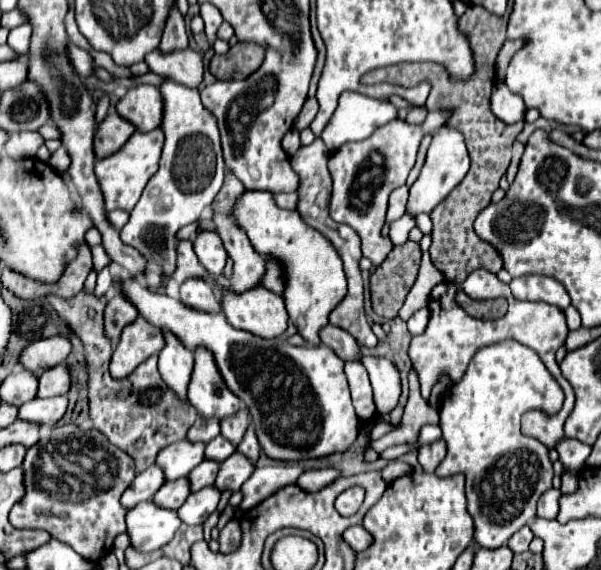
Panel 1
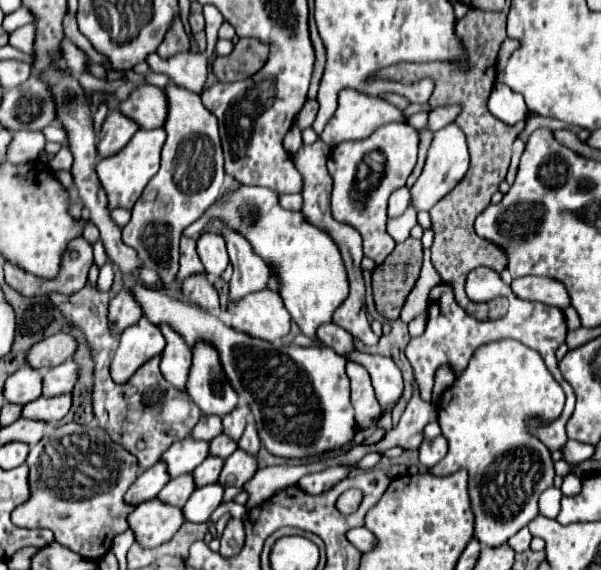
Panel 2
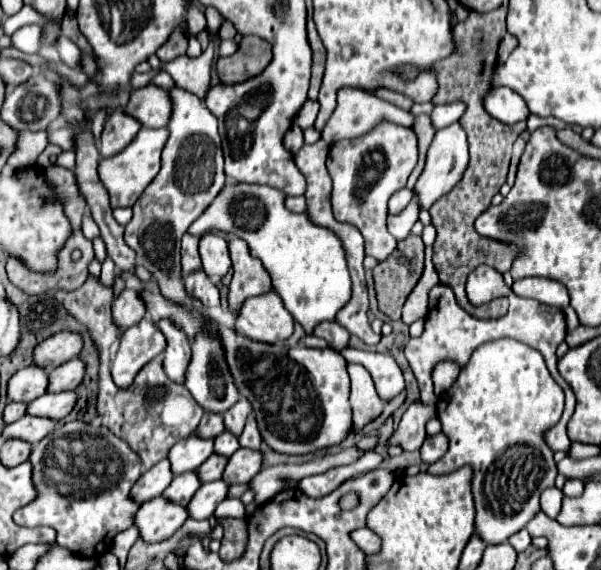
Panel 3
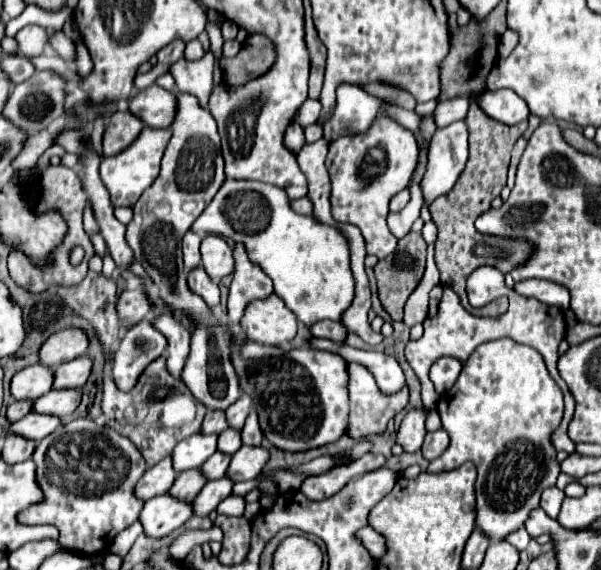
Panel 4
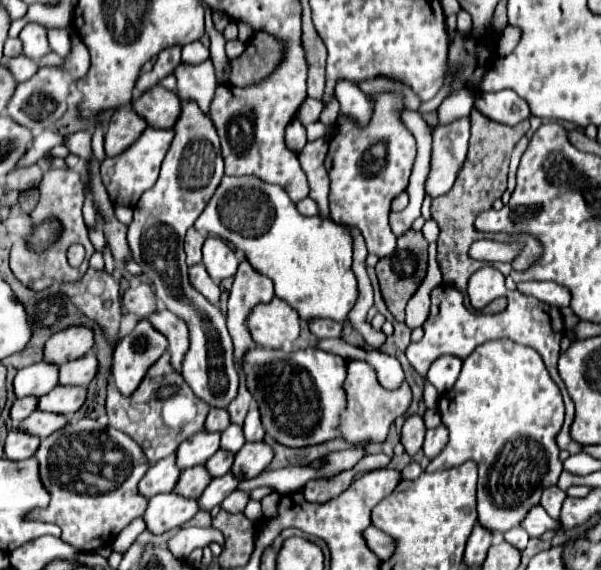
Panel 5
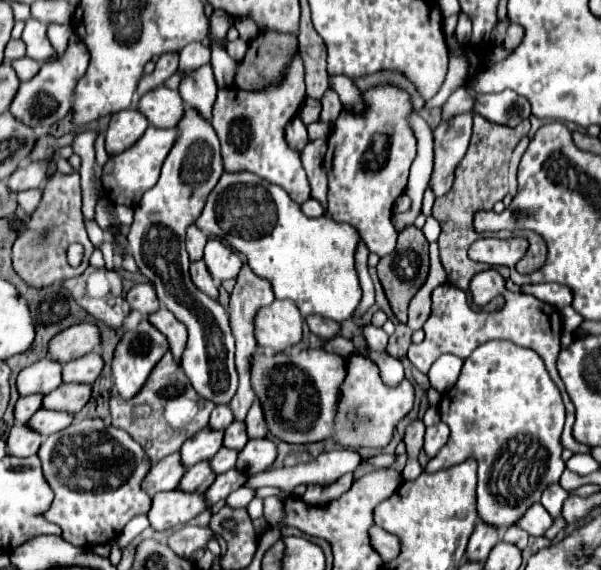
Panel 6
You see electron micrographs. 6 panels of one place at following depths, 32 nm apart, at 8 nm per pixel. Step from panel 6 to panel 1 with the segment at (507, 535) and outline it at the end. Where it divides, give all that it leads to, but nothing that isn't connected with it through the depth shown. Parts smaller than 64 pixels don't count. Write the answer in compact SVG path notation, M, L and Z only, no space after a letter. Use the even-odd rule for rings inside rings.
M524 526L524 528L520 528L520 530L508 540L508 548L510 548L512 552L526 552L532 538L534 538L534 534L532 534L530 526Z

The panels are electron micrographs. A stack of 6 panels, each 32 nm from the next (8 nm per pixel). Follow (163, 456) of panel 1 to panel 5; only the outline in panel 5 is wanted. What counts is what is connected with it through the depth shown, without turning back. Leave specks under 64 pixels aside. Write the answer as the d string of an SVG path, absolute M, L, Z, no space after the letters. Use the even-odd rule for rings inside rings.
M198 432L192 438L184 440L184 444L178 446L176 450L176 466L180 470L204 464L220 446L220 434L208 434L208 432Z

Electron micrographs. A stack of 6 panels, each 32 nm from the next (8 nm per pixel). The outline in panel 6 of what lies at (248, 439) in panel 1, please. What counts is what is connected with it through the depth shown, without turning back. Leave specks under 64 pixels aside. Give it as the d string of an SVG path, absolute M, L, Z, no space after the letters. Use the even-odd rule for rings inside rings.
M256 400L252 404L252 408L248 410L248 416L246 416L246 434L250 440L254 438L264 438L268 434L268 430L264 428L264 418L262 418L262 412L260 412L260 402Z

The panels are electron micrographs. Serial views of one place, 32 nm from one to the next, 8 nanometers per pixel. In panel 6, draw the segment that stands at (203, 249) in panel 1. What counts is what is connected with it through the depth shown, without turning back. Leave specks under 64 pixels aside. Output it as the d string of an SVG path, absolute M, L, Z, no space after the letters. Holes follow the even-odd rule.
M208 238L204 248L204 262L216 284L220 284L222 280L236 278L242 266L242 258L216 238Z

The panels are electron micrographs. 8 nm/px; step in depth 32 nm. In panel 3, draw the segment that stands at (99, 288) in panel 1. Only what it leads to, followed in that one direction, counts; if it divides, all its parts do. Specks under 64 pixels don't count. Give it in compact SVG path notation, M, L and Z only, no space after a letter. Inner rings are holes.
M104 260L102 264L102 274L100 274L100 284L104 286L110 286L114 282L114 262L112 260Z

